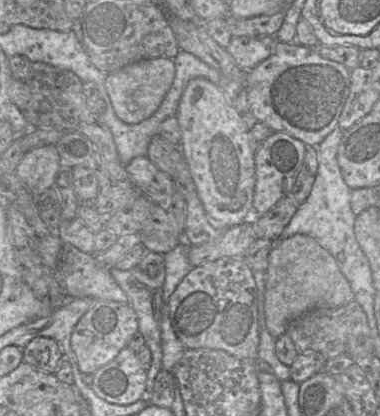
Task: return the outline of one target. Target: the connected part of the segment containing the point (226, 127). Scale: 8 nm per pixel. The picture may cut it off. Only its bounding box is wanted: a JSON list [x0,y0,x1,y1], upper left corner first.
[176,77,259,229]

